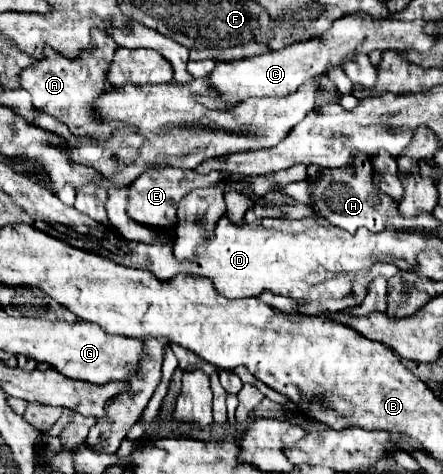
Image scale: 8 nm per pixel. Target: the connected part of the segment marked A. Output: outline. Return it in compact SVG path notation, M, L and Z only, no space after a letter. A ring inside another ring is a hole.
M92 29L92 39L98 41L96 47L90 51L84 51L74 61L70 61L70 59L62 57L60 53L56 53L54 49L46 47L44 59L40 59L38 65L26 67L22 71L22 89L26 89L32 95L32 103L40 111L44 111L44 113L56 117L58 121L66 123L72 133L76 133L76 135L84 133L84 135L92 135L96 139L110 139L114 129L126 127L126 123L122 123L122 121L98 123L96 111L90 103L108 91L108 83L106 83L108 67L112 63L112 57L114 57L118 45L114 43L114 39L110 35L104 35L100 29ZM100 41L110 41L110 43L100 43ZM96 65L98 65L98 69L96 69Z

